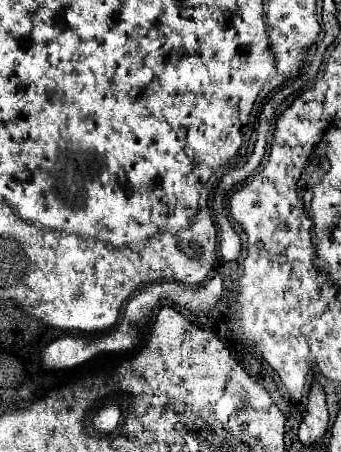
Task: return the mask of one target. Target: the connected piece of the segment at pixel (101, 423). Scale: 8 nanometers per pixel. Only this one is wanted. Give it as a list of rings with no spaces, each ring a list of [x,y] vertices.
[[[105,404],[103,408],[97,410],[97,414],[91,420],[95,430],[99,430],[99,434],[111,434],[121,422],[121,410],[117,404]]]

